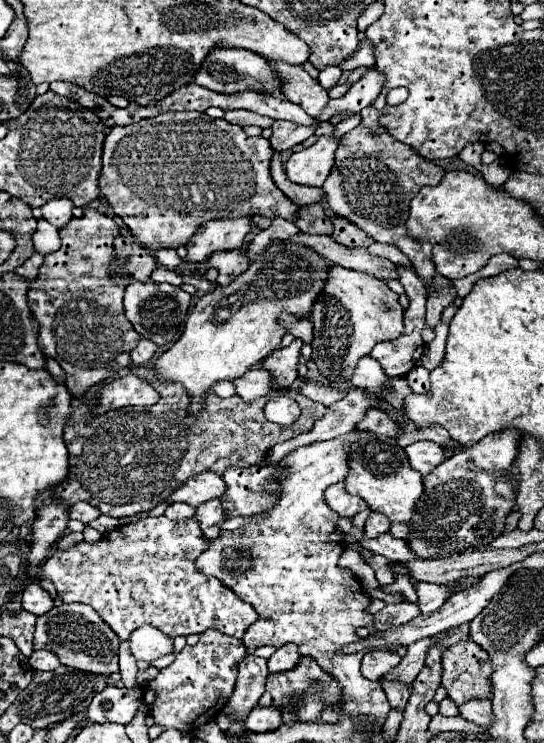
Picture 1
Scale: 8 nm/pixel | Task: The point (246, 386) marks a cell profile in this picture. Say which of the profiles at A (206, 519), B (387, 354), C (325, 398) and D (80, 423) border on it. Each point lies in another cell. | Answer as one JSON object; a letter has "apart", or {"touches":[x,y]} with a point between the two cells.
{"A":"apart","B":"apart","C":"apart","D":{"touches":[255,399]}}

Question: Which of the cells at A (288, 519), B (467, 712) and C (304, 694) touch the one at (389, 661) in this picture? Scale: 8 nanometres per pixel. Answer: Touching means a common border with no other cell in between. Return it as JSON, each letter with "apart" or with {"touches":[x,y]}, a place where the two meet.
{"A":{"touches":[365,676]},"B":"apart","C":"apart"}

